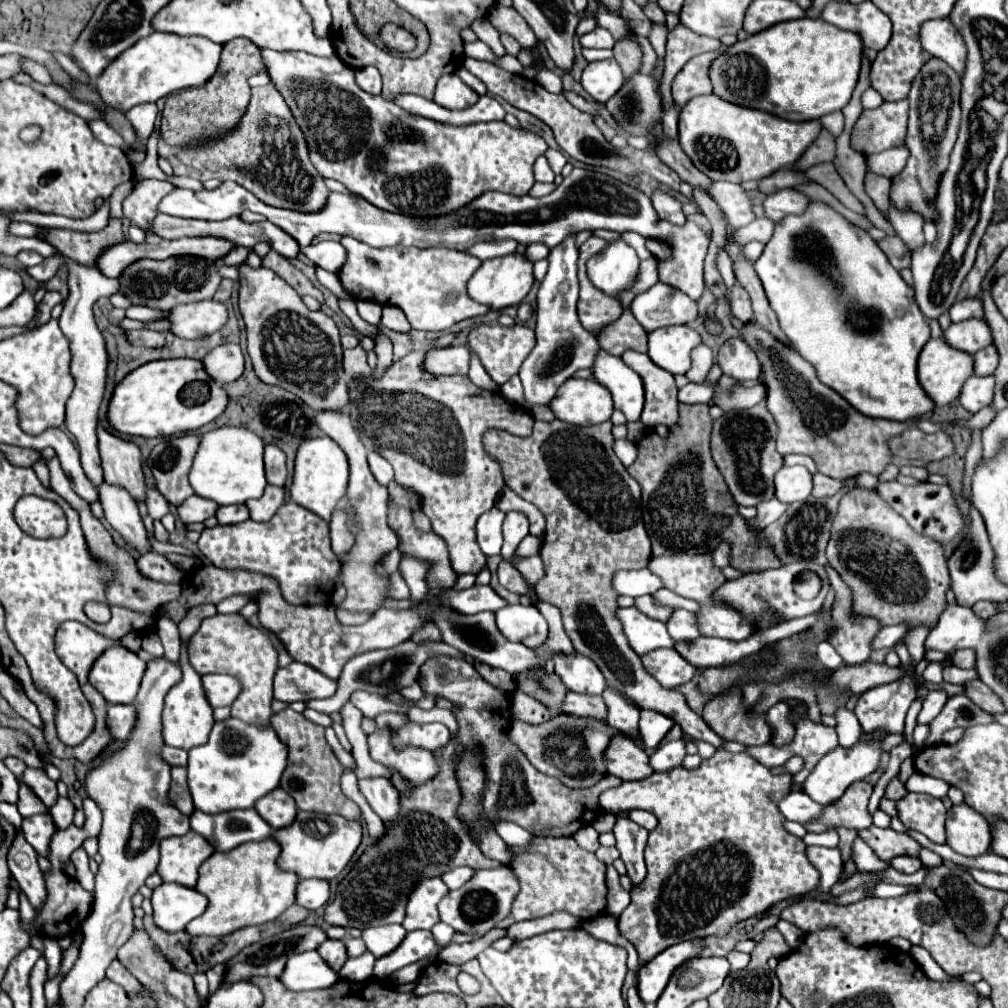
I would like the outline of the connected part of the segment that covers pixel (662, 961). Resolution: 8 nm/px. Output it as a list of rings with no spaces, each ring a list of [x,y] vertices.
[[[683,941],[667,947],[659,953],[651,963],[643,965],[639,971],[639,995],[645,1003],[655,1003],[663,993],[663,987],[669,983],[673,971],[687,963],[687,959],[695,959],[705,949],[705,941]]]

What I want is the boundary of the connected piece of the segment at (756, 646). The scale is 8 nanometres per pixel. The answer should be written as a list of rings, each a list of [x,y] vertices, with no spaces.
[[[779,625],[763,629],[761,633],[755,633],[751,635],[751,639],[745,639],[741,643],[717,637],[699,637],[693,643],[677,643],[675,649],[695,667],[707,667],[707,665],[711,667],[731,663],[739,657],[757,653],[773,641],[779,641]]]

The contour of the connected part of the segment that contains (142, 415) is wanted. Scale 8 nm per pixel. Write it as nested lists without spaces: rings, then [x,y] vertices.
[[[197,359],[151,361],[131,371],[113,391],[109,401],[109,423],[117,433],[141,437],[169,437],[195,431],[217,419],[229,403],[227,391],[207,377]]]

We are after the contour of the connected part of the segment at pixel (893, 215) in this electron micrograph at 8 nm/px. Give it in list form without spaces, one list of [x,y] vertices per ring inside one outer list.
[[[891,207],[885,217],[889,219],[889,223],[897,231],[897,235],[911,249],[917,249],[917,247],[921,247],[921,243],[925,243],[925,239],[923,239],[923,219],[919,219],[919,215],[915,211],[897,211],[895,207]]]

